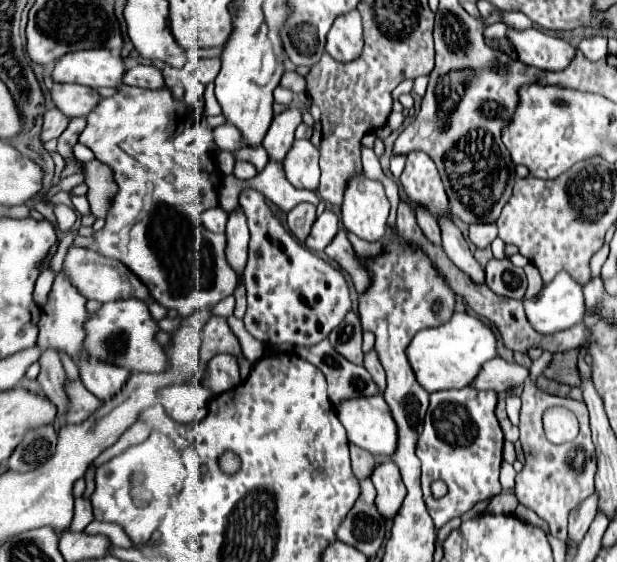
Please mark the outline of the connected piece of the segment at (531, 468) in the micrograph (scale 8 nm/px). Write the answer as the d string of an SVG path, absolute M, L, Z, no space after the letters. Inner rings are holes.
M527 378L523 384L523 394L521 394L521 444L527 452L525 456L525 466L523 470L517 474L517 482L515 482L515 494L519 498L519 502L527 508L531 508L535 514L539 514L543 520L547 520L551 534L559 540L567 538L567 516L569 512L581 504L587 496L591 496L595 492L595 484L593 484L593 476L597 470L597 458L595 458L595 446L591 442L591 430L589 430L589 414L585 410L583 402L571 400L571 398L561 398L561 396L553 396L547 394L543 390L537 388L537 384ZM549 406L563 406L567 410L571 410L577 420L579 420L579 436L573 442L565 442L565 444L551 444L545 434L541 434L543 424L543 412Z

